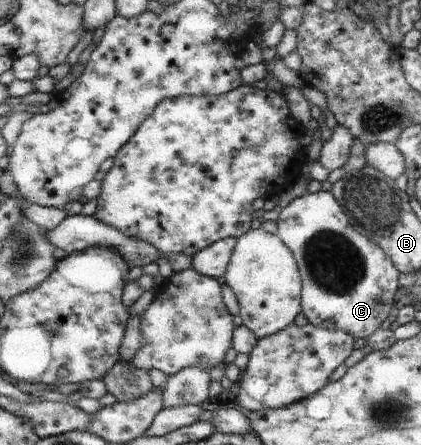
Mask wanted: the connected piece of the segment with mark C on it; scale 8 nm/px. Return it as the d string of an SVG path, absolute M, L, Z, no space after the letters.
M322 190L306 193L293 200L280 211L276 223L278 227L276 234L292 253L295 253L300 266L299 270L303 277L301 306L308 323L327 326L328 329L332 327L341 329L356 339L366 338L374 333L380 327L380 323L390 315L394 307L394 293L399 288L397 284L399 271L392 265L382 248L371 238L367 238L364 232L357 231L336 198L332 197L330 192Z

